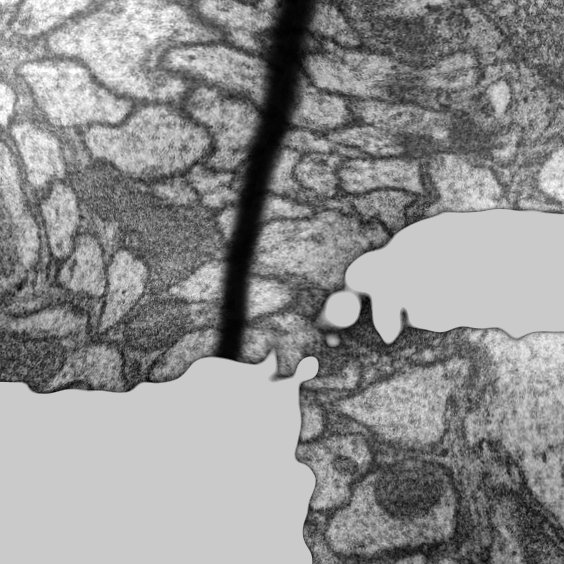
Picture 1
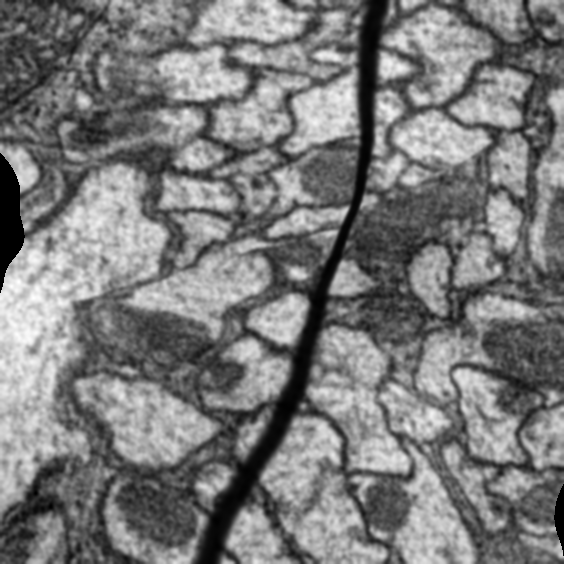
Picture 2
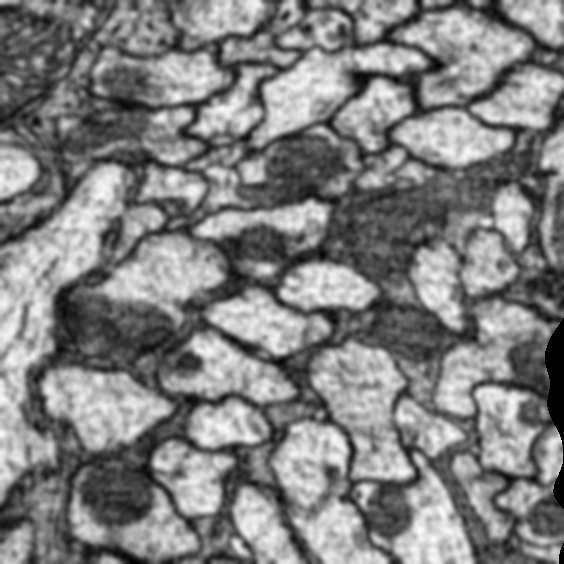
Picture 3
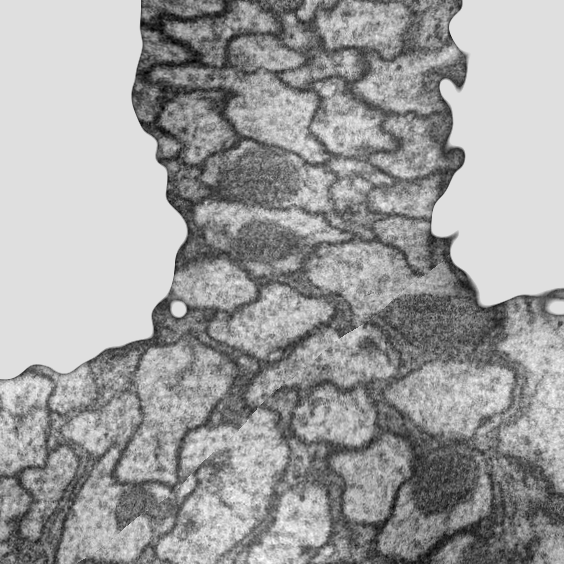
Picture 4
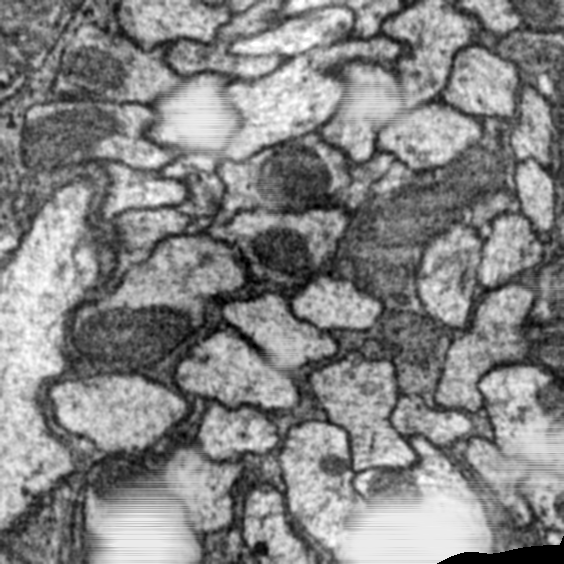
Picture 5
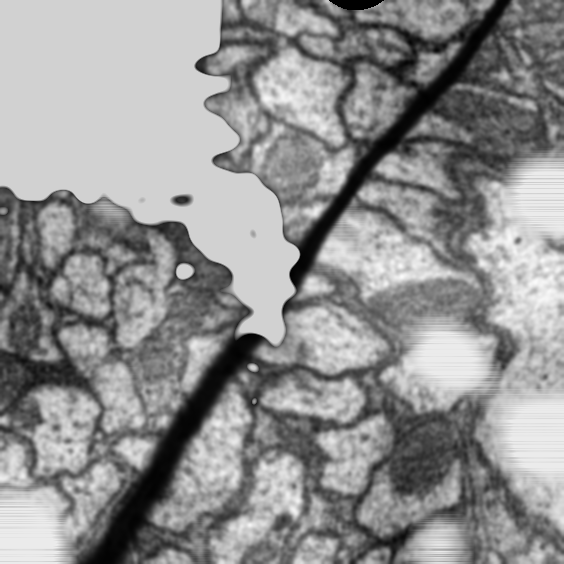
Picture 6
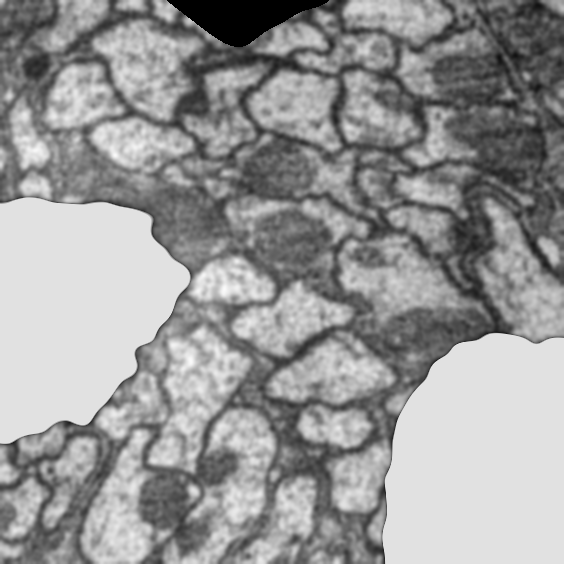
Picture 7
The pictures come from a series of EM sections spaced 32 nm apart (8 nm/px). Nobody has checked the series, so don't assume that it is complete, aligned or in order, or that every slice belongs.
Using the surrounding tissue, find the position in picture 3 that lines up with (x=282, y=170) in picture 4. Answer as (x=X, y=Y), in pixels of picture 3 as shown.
(x=281, y=159)

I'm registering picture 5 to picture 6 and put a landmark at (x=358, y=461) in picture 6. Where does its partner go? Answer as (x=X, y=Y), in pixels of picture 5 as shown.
(x=197, y=498)

